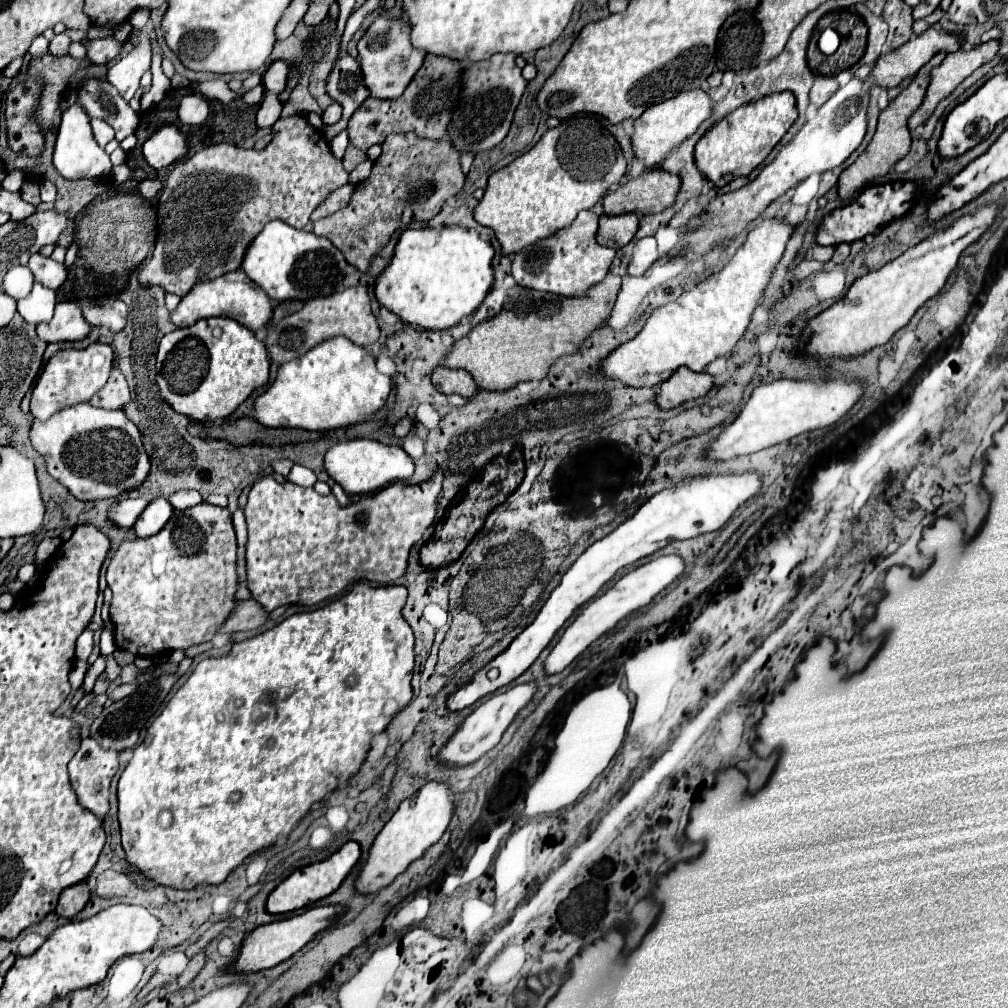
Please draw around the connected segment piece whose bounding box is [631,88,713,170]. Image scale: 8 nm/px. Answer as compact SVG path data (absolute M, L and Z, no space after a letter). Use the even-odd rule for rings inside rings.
M689 90L689 92L681 92L675 98L669 98L653 108L647 108L641 118L635 120L635 132L631 136L633 142L633 152L639 160L643 160L643 164L651 170L657 168L661 164L661 160L673 150L677 148L683 140L687 140L703 120L707 120L713 114L713 100L707 92L703 90Z

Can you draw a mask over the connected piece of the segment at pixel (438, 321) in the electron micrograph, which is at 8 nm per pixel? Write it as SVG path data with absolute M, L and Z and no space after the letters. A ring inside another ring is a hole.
M445 226L443 230L421 228L405 230L397 242L395 254L383 274L377 276L375 298L381 306L395 312L403 322L427 328L427 330L445 330L459 324L463 318L473 314L477 306L485 300L493 286L493 246L483 242L475 230L461 226Z

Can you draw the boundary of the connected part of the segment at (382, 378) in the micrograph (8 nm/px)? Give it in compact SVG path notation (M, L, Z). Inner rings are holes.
M345 336L329 338L309 350L305 356L283 364L275 382L255 400L257 420L269 428L301 428L301 430L335 430L369 420L381 410L391 392L391 378L375 368L375 358Z

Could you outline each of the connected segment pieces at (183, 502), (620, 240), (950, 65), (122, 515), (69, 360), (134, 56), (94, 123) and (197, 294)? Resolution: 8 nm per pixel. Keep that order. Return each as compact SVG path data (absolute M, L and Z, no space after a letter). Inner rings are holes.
M181 490L181 492L175 492L175 494L169 498L169 502L173 504L175 510L187 510L187 508L193 508L193 506L201 504L203 498L201 498L201 494L195 492L195 490Z
M621 214L621 216L601 216L599 218L599 232L597 232L597 242L601 246L621 250L627 246L635 232L637 232L639 216L637 214Z
M989 40L985 44L975 46L973 50L957 50L953 54L947 54L941 66L933 68L931 72L931 84L927 88L923 104L917 108L917 112L909 118L909 130L913 132L917 126L923 126L925 120L933 114L937 104L947 98L967 76L971 76L977 68L991 62L999 50L997 40Z
M127 498L121 500L119 504L111 506L109 510L109 520L113 520L121 528L133 528L135 520L141 516L143 508L149 504L145 498Z
M91 344L85 350L61 350L51 356L51 360L45 364L33 394L31 394L31 414L39 420L51 418L55 412L87 402L93 392L101 390L109 378L113 362L113 348L107 344Z
M139 32L131 52L125 58L111 64L107 80L119 90L119 94L125 100L131 100L139 88L141 76L149 70L149 66L151 66L151 42L143 32Z
M91 118L91 128L93 128L93 136L101 148L105 148L107 142L113 140L113 128L105 120Z
M235 270L229 272L225 276L219 276L217 280L205 282L205 284L197 284L195 288L191 288L189 294L185 294L179 302L179 306L171 312L171 322L175 326L187 328L191 324L195 324L201 318L211 318L211 316L225 316L225 318L233 318L239 324L243 324L245 328L257 332L259 328L265 328L265 324L271 320L273 316L273 304L269 300L269 296L265 294L263 288L259 288L257 284L253 284L243 270Z

